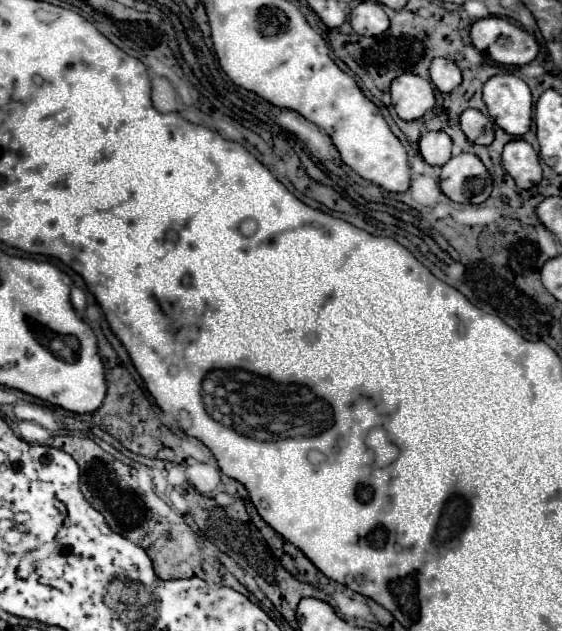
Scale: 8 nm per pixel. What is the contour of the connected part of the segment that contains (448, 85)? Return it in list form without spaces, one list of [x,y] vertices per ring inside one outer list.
[[[435,57],[431,61],[429,75],[431,75],[433,85],[441,93],[449,93],[451,89],[455,89],[461,83],[461,71],[459,71],[459,67],[453,61],[445,59],[445,57]]]

